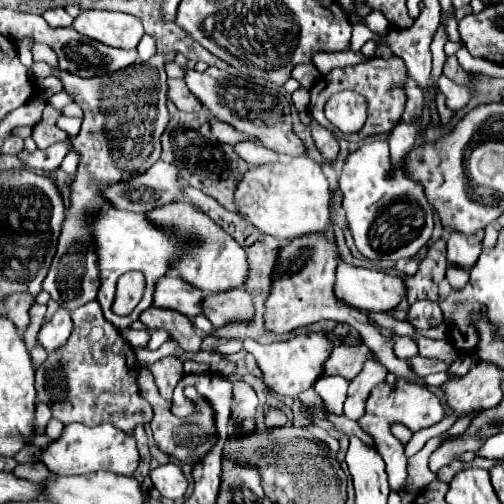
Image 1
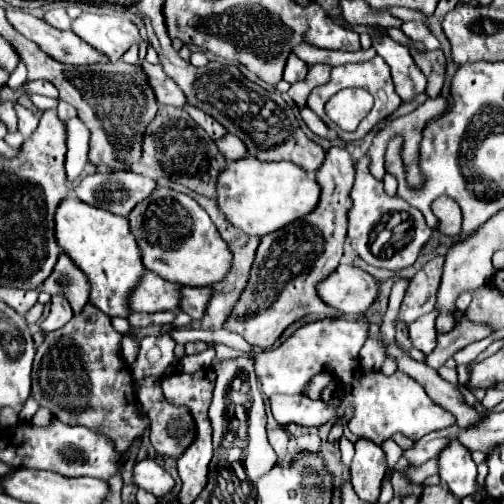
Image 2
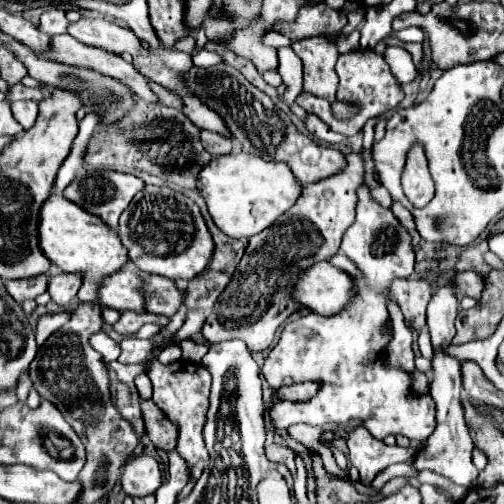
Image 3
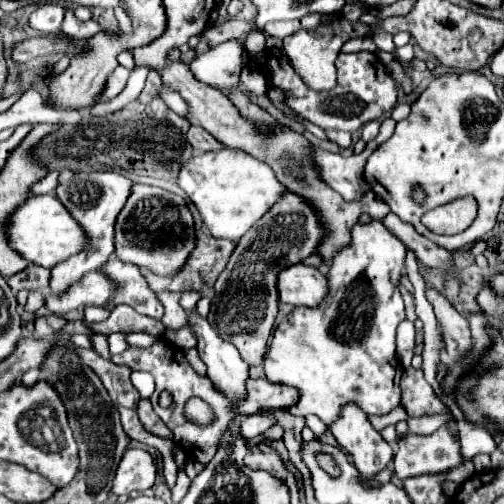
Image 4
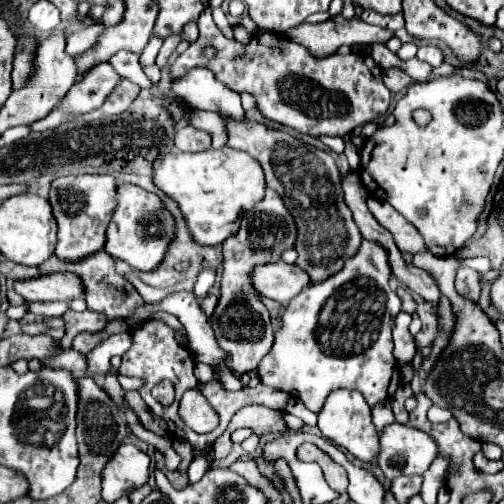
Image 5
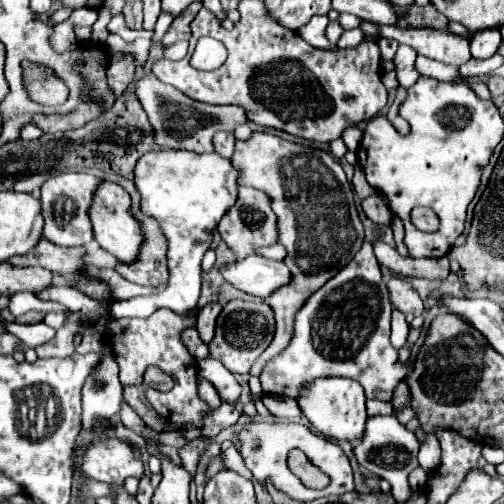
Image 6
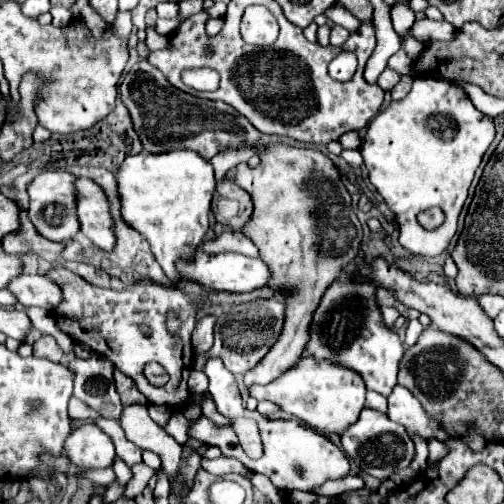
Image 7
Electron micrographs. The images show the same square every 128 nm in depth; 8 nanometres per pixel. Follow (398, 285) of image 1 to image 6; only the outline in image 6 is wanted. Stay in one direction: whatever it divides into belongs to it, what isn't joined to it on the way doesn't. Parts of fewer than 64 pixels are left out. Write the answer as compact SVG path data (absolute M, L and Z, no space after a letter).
M256 254L244 260L222 264L218 270L228 284L258 298L264 298L290 282L290 272L284 262L266 260Z

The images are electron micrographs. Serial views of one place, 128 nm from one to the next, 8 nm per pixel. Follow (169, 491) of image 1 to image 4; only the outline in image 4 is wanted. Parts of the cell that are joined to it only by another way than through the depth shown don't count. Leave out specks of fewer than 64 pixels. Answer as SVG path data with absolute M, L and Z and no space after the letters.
M128 448L128 452L124 452L116 476L114 476L114 484L112 484L112 494L130 494L132 490L146 490L152 488L156 480L156 466L152 456L146 450L136 450L136 448Z

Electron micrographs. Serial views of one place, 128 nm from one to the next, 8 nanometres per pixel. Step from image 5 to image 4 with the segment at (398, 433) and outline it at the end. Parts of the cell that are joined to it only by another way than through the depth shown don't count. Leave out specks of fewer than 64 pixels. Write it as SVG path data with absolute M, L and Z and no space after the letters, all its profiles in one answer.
M446 426L438 428L430 436L404 434L396 440L398 450L394 454L394 474L400 480L420 474L446 472L462 462L458 438L448 432Z

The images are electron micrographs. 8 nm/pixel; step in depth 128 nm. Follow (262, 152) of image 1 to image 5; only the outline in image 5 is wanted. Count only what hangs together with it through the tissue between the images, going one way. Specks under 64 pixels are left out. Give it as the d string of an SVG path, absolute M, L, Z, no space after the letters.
M180 126L174 136L174 144L180 150L186 152L198 152L210 148L210 136L202 130L196 130L194 126Z

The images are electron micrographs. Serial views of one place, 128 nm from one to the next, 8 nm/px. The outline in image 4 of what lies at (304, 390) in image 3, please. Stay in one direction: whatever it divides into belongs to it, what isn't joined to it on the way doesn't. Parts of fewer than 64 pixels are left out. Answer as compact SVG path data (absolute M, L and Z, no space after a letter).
M248 380L248 396L240 404L240 412L256 414L260 408L290 408L298 400L298 392L284 384L274 384L270 380Z

